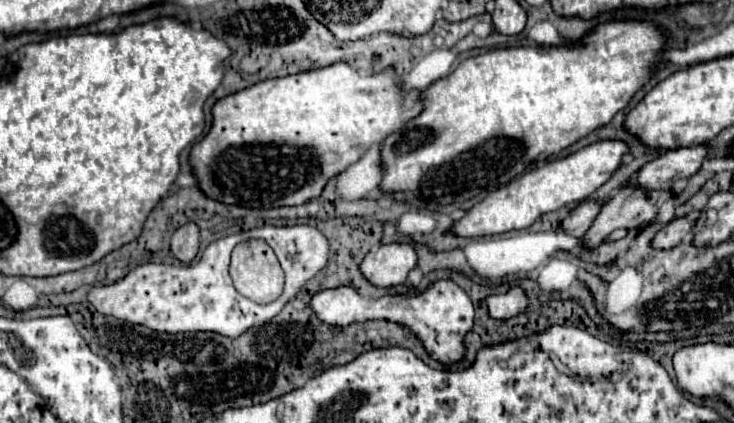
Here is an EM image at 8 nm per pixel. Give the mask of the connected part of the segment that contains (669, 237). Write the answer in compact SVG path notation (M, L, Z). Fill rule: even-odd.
M676 218L672 220L666 228L662 228L654 240L652 240L652 248L658 248L658 250L670 250L674 246L678 246L680 242L688 242L692 240L692 226L694 222L686 218Z

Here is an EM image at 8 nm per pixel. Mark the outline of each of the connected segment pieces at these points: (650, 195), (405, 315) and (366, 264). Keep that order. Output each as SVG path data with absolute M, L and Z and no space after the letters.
M622 186L620 192L618 192L610 202L606 202L606 204L602 206L602 210L600 210L598 216L596 216L596 220L592 222L592 226L590 226L590 228L586 230L586 234L582 236L582 244L584 244L588 250L594 250L594 248L598 248L598 246L606 240L606 236L608 236L610 232L614 232L616 228L632 230L632 228L640 228L642 224L650 224L650 222L656 218L660 206L662 206L666 200L670 200L670 198L672 198L672 192L670 192L670 190L644 192L644 190L640 190L640 188Z
M440 280L420 296L412 296L412 298L396 294L378 300L366 300L350 286L322 290L314 294L312 310L318 314L322 322L334 326L348 326L352 322L368 322L368 320L390 320L400 326L406 326L410 332L416 334L420 344L426 348L428 356L444 366L464 360L466 356L464 340L474 326L474 306L468 294L452 280Z
M386 244L364 256L360 272L364 278L380 288L398 286L416 266L416 252L408 244Z

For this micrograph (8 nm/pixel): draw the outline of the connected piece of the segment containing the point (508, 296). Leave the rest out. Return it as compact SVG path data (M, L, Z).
M510 288L506 294L490 296L488 298L488 310L492 318L506 320L516 316L518 312L524 312L528 306L528 298L522 288Z

